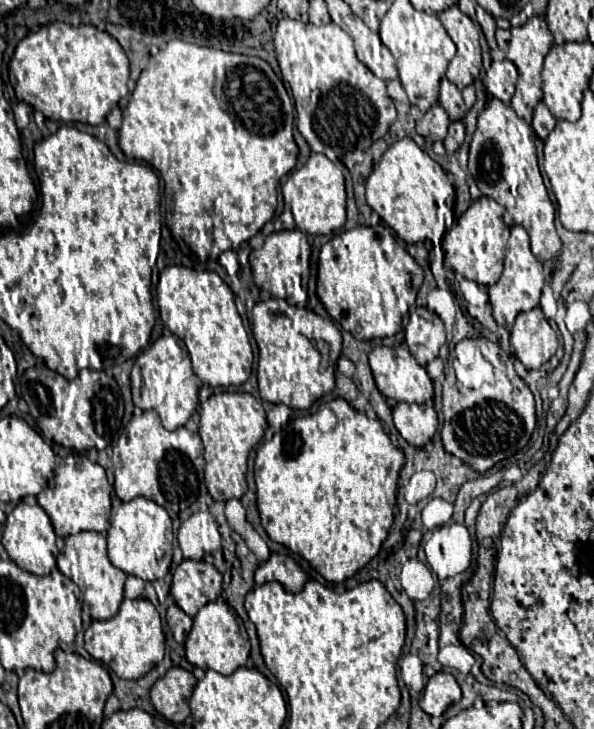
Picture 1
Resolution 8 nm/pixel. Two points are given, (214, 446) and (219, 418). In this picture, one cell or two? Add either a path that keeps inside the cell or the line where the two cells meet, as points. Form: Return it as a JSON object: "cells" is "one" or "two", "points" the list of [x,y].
{"cells":"one","points":[[225,435]]}

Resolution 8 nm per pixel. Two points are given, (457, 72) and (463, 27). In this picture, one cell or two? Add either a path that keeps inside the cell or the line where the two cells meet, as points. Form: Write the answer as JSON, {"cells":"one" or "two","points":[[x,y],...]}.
{"cells":"one","points":[[469,59],[462,51]]}

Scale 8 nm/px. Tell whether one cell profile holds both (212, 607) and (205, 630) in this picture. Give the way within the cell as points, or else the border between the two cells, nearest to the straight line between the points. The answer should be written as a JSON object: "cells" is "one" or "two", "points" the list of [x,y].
{"cells":"one","points":[[203,619]]}

